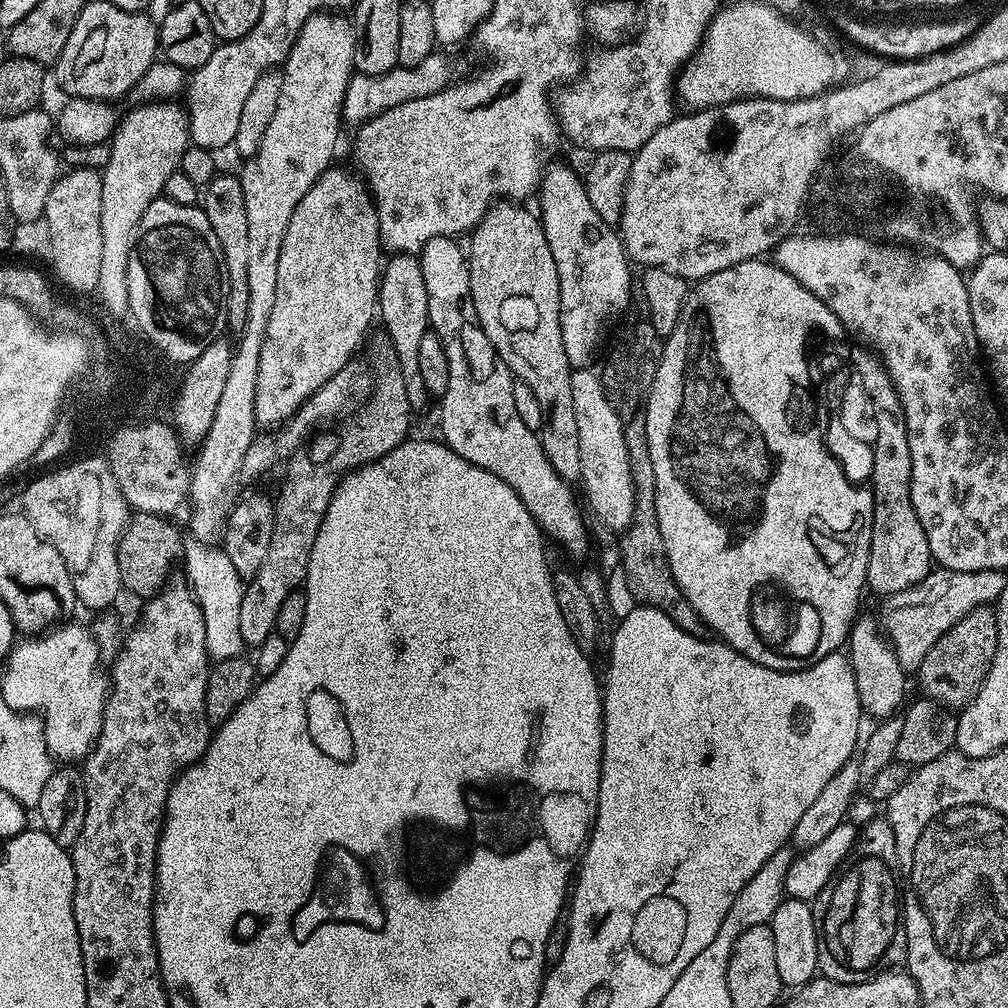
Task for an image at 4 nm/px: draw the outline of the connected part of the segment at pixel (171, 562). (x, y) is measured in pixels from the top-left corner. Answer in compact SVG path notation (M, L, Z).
M136 512L124 527L116 547L120 583L136 596L151 598L169 583L172 567L177 567L184 551L182 532L172 525L171 519L155 516L149 512Z

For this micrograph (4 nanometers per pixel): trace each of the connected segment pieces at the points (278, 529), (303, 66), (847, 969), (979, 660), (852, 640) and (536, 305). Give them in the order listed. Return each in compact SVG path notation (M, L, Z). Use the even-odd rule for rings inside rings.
M387 335L374 336L371 337L372 345L370 340L367 348L372 355L372 368L376 371L376 393L369 398L360 417L353 424L345 423L339 430L324 430L311 437L310 443L287 461L288 481L281 486L280 497L274 500L274 534L270 534L270 554L266 554L262 570L258 570L258 574L247 581L242 611L238 614L242 642L249 649L256 649L259 644L266 642L266 638L273 636L278 606L282 606L289 594L297 591L308 577L314 538L318 538L322 518L341 480L349 472L364 468L390 454L390 450L409 439L408 427L412 424L414 409L410 398L406 398L404 369L400 367L396 348Z
M325 10L317 12L315 16L311 16L311 18L307 20L302 26L298 38L294 42L294 46L288 55L288 59L285 60L282 65L282 94L278 94L278 106L274 110L274 118L270 118L270 126L266 126L266 134L262 136L262 146L258 146L256 155L245 163L248 165L245 166L244 172L241 171L239 173L240 181L242 182L242 194L246 194L246 222L250 226L250 242L246 249L248 257L250 258L250 262L246 262L246 282L250 286L250 306L246 306L246 326L244 327L244 331L239 333L238 339L235 341L232 350L230 375L227 376L226 386L222 389L222 395L218 401L218 410L214 414L214 422L210 422L210 430L206 434L203 444L199 445L197 452L200 453L197 454L196 460L194 456L194 463L191 465L192 484L188 488L190 508L192 504L192 528L190 528L190 535L198 542L202 542L209 546L219 545L221 541L223 541L224 529L228 527L228 516L232 513L232 506L234 503L232 487L234 487L235 484L238 484L242 458L246 458L246 450L250 450L252 441L255 440L258 435L258 425L256 423L256 415L254 414L254 394L258 390L258 362L262 359L262 342L266 338L266 322L270 322L270 314L274 310L274 294L278 294L278 254L282 254L282 238L286 234L286 226L290 226L290 214L294 214L294 210L298 206L298 202L302 202L306 190L310 190L310 186L314 186L314 182L333 163L332 155L336 152L336 143L340 140L340 128L342 129L346 86L354 75L355 53L356 34L354 25L347 15L333 14L331 11Z
M875 818L863 826L862 835L853 846L846 864L847 867L832 883L820 891L818 899L812 904L812 913L818 934L819 971L829 980L857 984L871 980L877 972L895 969L899 965L896 963L905 959L908 947L900 905L902 888L898 883L898 846L894 842L894 830L888 825L887 819Z
M992 606L975 608L966 614L926 654L921 662L920 688L925 697L937 700L949 710L962 710L978 694L986 674L990 674L990 666L994 662L994 654L998 650L998 626L996 625L996 609Z
M857 615L852 631L846 641L846 655L852 666L854 682L858 686L860 711L865 717L873 716L879 722L897 715L905 707L904 676L906 669L898 662L898 654L892 648L892 642L884 635L881 621L872 616Z
M497 202L492 205L491 210L482 218L482 222L478 222L478 226L472 229L470 233L472 252L470 248L470 255L468 256L470 294L474 298L474 310L478 314L478 322L482 326L486 338L490 338L494 350L502 358L502 362L506 362L506 366L512 371L513 377L515 377L519 383L530 386L530 391L538 397L538 406L542 406L542 426L540 427L538 435L546 458L550 458L550 466L554 466L554 470L563 480L576 482L579 481L580 475L582 474L582 450L578 450L578 418L574 415L574 398L570 387L570 378L572 377L574 369L572 363L566 358L566 346L562 346L558 266L554 266L554 254L550 254L550 242L546 242L544 225L540 223L539 215L537 215L535 211L527 212L524 207L525 205L520 202Z

